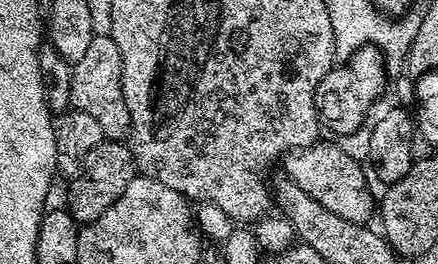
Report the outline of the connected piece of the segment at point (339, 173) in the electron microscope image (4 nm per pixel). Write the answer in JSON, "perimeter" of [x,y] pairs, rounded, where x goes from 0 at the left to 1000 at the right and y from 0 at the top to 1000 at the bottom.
{"perimeter":[[[742,538],[715,545],[710,561],[669,580],[651,621],[651,648],[676,689],[676,705],[685,705],[694,735],[721,750],[731,780],[758,795],[758,811],[776,811],[776,826],[806,848],[836,848],[852,803],[856,814],[858,742],[845,731],[845,697],[836,686],[824,629],[776,549]]]}

